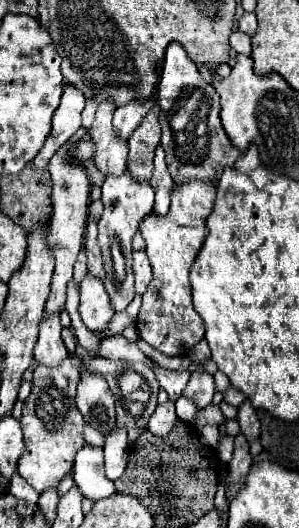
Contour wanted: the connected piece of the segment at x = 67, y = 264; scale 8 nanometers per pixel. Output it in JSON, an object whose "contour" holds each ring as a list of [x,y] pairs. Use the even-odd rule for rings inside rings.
{"contour":[[[63,145],[57,151],[57,155],[51,159],[47,169],[53,179],[53,217],[51,217],[49,235],[47,235],[47,249],[55,257],[55,271],[53,271],[51,293],[49,293],[49,299],[45,305],[45,313],[55,315],[55,313],[61,313],[65,307],[67,283],[73,279],[73,265],[75,265],[77,253],[81,251],[81,245],[83,245],[87,207],[89,207],[89,177],[81,165],[77,165],[69,159],[67,145]]]}

